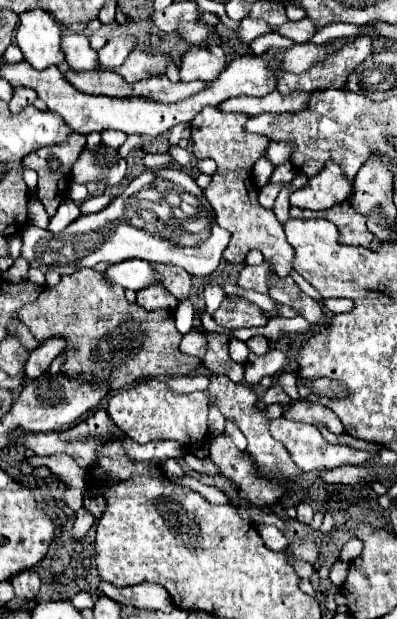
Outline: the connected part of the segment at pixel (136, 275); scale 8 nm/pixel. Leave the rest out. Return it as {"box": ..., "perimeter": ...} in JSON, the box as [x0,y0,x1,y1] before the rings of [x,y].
{"box":[104,259,156,291],"perimeter":[[[128,259],[116,265],[110,265],[104,271],[104,279],[112,285],[120,285],[124,289],[140,291],[156,281],[156,275],[152,273],[152,263],[140,261],[140,259]]]}

